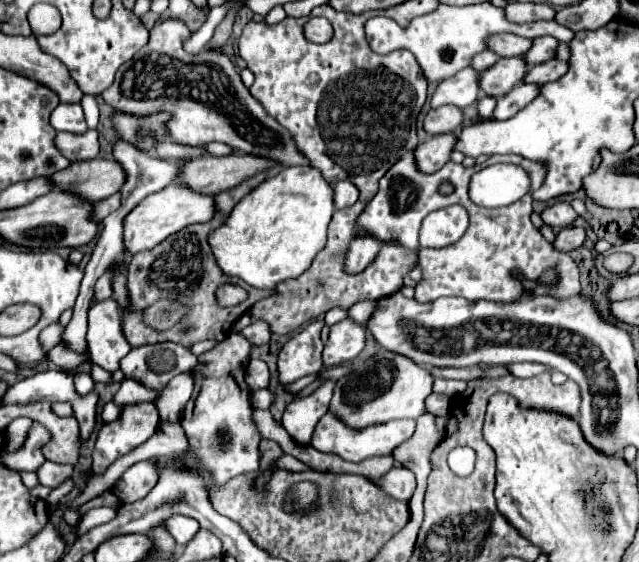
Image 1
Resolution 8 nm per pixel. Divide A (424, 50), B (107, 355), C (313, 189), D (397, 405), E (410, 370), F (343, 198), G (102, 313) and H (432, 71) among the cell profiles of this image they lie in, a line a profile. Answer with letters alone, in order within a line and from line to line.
A H
B G
C
D E
F

